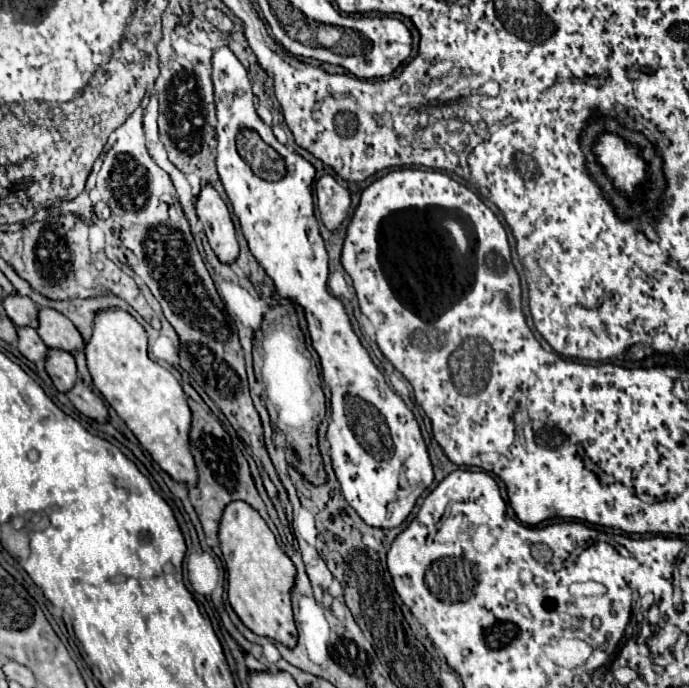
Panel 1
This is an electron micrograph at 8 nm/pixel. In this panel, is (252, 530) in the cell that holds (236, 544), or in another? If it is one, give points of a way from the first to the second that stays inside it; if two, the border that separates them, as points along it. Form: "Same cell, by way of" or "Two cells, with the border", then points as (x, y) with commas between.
Same cell, by way of (246, 540)

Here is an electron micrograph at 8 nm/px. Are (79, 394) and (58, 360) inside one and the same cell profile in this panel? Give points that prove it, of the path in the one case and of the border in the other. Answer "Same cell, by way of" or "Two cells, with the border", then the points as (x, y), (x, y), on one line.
Two cells, with the border (65, 394), (70, 389), (72, 389), (72, 387), (74, 387), (74, 385), (80, 380)

